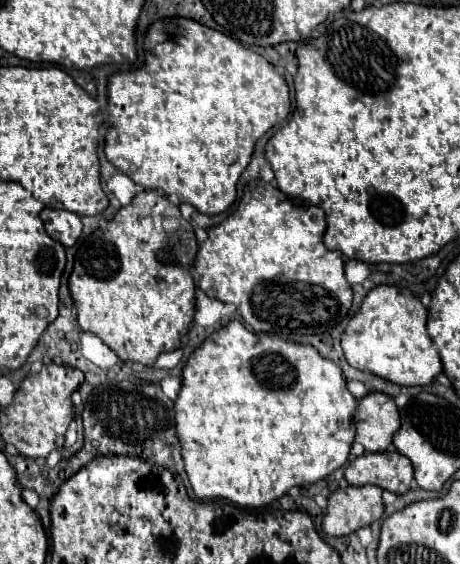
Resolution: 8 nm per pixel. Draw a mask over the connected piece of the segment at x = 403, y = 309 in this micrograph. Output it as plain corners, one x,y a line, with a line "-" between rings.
378,285
368,291
342,333
344,357
352,367
374,373
396,385
428,385
442,373
442,361
426,333
426,319
428,311
412,291
394,285

